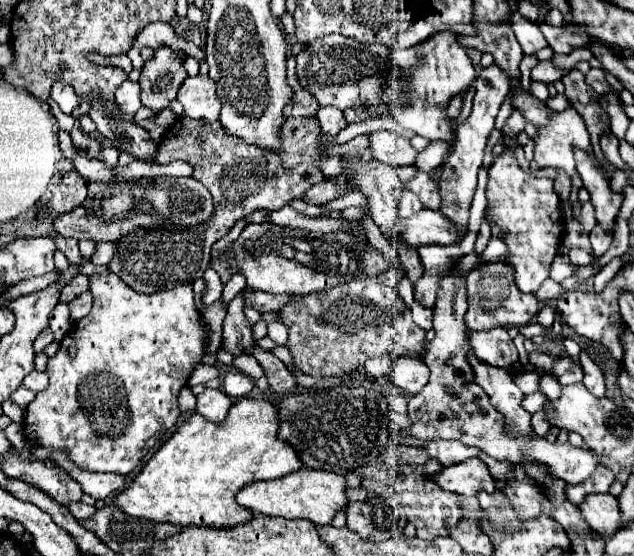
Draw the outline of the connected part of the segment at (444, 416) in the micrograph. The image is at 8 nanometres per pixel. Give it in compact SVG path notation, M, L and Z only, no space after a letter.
M459 259L453 261L451 269L439 279L439 289L437 289L437 301L433 307L433 329L435 329L435 339L427 345L427 353L423 357L423 361L429 365L431 369L431 379L429 383L423 387L421 393L413 395L409 399L409 419L411 419L411 431L409 437L411 439L421 439L421 441L429 441L429 439L459 439L465 445L477 447L483 453L487 453L489 457L497 459L497 461L505 461L511 465L543 465L547 469L547 473L551 473L551 477L561 477L565 483L583 483L593 471L595 471L595 455L583 447L573 447L569 441L567 443L549 443L545 437L539 437L535 433L525 435L525 437L511 437L509 433L505 433L505 421L503 415L489 403L487 393L475 383L473 377L473 369L471 363L467 361L467 325L465 325L465 313L467 313L467 273L461 273L457 267Z

